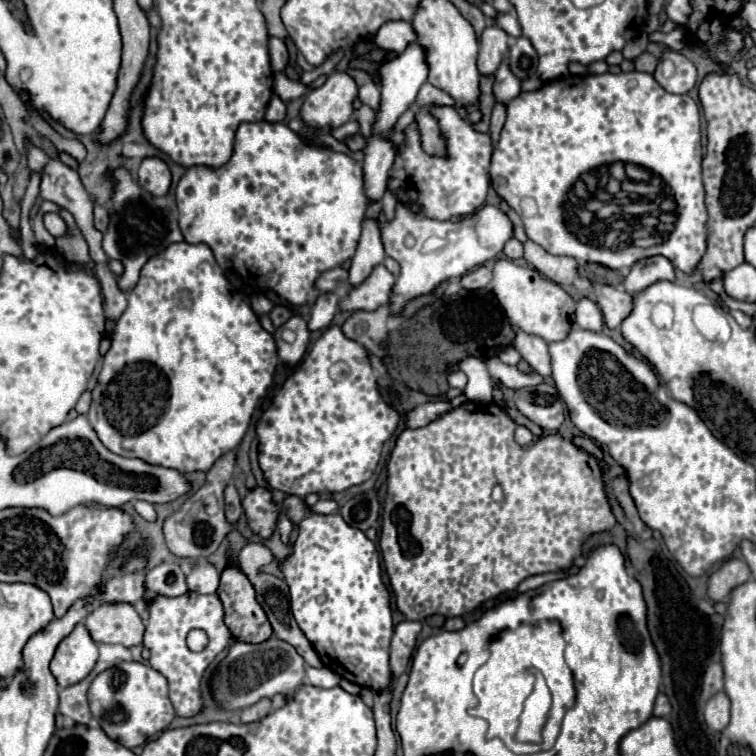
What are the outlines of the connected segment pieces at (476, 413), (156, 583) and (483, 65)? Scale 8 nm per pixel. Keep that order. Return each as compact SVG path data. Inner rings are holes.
M466 401L464 405L452 409L450 413L446 413L438 421L434 421L422 429L404 429L404 433L400 433L396 447L388 461L388 495L386 495L386 501L382 507L384 511L382 511L380 553L382 553L384 567L386 567L386 575L390 579L390 587L396 597L396 609L406 619L422 621L422 617L436 615L436 613L440 613L444 617L458 617L458 615L478 609L482 603L486 603L490 599L512 593L524 579L528 579L532 575L568 571L572 567L574 559L582 555L582 545L588 537L592 537L594 533L610 531L616 525L616 519L610 511L610 505L608 505L608 499L604 493L604 483L602 483L602 473L600 473L598 461L592 455L588 455L586 451L576 447L572 443L572 439L566 439L558 433L540 437L538 441L534 441L532 445L522 449L514 441L514 429L516 429L516 421L510 419L500 405ZM496 481L504 487L504 493L506 493L504 503L496 503L490 497L492 485Z
M162 563L154 567L152 571L148 571L146 575L146 597L148 599L156 595L176 597L176 595L184 595L186 591L188 587L184 581L184 573L180 565L176 563Z
M488 25L480 37L480 53L478 53L478 71L484 77L496 73L508 51L510 37L496 25Z

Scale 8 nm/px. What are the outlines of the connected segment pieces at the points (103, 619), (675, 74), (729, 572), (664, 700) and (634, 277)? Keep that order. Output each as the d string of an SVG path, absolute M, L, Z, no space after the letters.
M128 603L98 605L84 621L96 643L134 647L142 643L144 625L136 609Z
M666 51L654 71L656 81L668 91L684 95L696 85L696 67L694 63L678 51Z
M728 559L708 581L708 597L716 603L728 603L732 589L750 579L750 569L742 559Z
M660 693L658 697L656 697L656 705L654 705L654 715L656 717L668 717L670 715L670 701L668 701L668 697L664 695L664 693Z
M650 257L644 261L638 261L628 277L624 279L624 289L630 295L636 295L644 291L648 285L654 285L656 281L674 281L674 267L666 257Z

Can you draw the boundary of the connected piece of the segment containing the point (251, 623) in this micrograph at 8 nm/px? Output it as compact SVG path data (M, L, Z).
M226 565L226 569L222 571L222 577L220 577L220 587L218 587L216 593L218 593L218 597L224 605L224 613L226 613L224 621L238 641L262 643L272 635L270 621L268 621L264 609L260 607L260 603L256 601L256 593L254 593L252 583L248 581L248 577L236 565Z

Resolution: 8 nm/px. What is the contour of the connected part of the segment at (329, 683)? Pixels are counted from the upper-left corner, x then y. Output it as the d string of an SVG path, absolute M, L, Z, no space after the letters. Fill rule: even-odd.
M308 667L306 669L306 685L314 685L314 687L336 687L340 681L340 677L336 673L332 673L330 669L326 667L320 667L320 669L314 669L314 667Z

